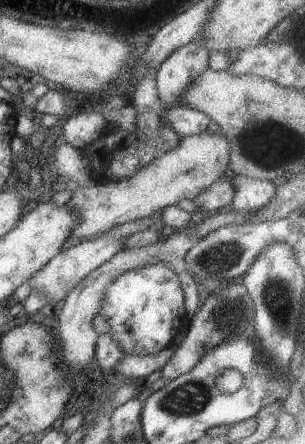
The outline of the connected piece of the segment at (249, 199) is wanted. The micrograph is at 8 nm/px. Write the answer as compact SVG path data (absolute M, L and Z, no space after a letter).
M236 175L231 180L234 187L230 207L238 212L255 213L261 211L275 197L279 182Z

